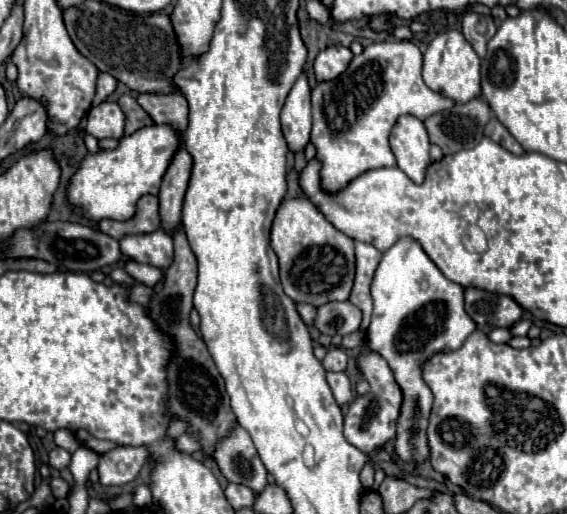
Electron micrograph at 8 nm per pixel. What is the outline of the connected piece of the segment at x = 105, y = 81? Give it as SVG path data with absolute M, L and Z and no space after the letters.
M100 72L98 74L98 82L96 82L96 94L92 102L92 107L98 106L102 100L106 100L108 94L112 94L116 88L116 78L106 74L106 72Z

